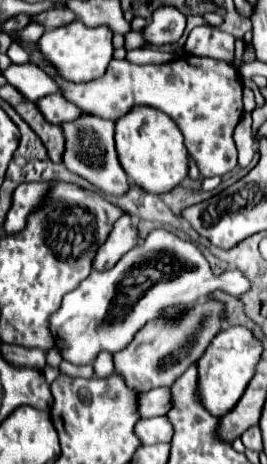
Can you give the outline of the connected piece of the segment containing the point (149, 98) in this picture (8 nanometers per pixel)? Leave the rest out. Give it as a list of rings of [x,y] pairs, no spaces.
[[[16,41],[22,49],[28,51],[30,61],[40,67],[48,77],[52,77],[58,85],[60,85],[60,93],[74,105],[78,105],[82,111],[86,113],[96,113],[98,117],[116,121],[122,115],[126,115],[132,107],[154,107],[164,111],[166,115],[170,115],[176,125],[180,127],[188,153],[194,159],[196,167],[200,169],[200,173],[204,177],[214,177],[214,175],[226,175],[236,167],[236,147],[234,147],[234,127],[238,125],[244,105],[242,105],[242,79],[238,75],[238,69],[234,67],[234,63],[224,63],[224,61],[212,61],[210,57],[194,57],[194,55],[182,55],[172,63],[164,63],[164,65],[134,65],[130,61],[116,61],[112,59],[106,73],[94,81],[88,83],[72,83],[66,81],[58,69],[40,53],[38,43],[32,45],[24,45],[20,41]]]

